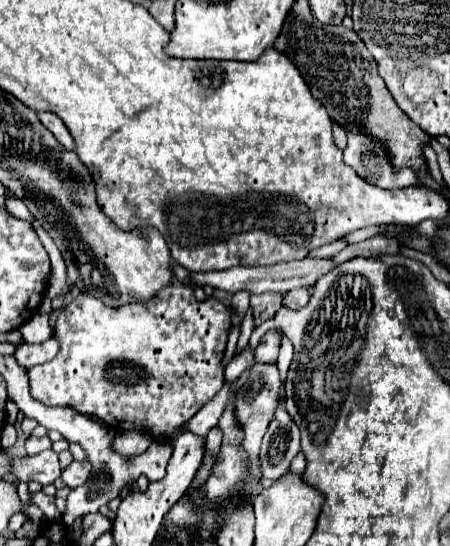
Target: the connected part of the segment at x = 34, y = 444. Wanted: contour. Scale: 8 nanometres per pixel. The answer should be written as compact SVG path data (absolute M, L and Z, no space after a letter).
M29 436L27 442L25 442L25 448L27 448L27 454L33 456L33 454L37 454L37 452L49 450L49 448L51 448L51 440L49 440L49 436L43 436L43 438Z

